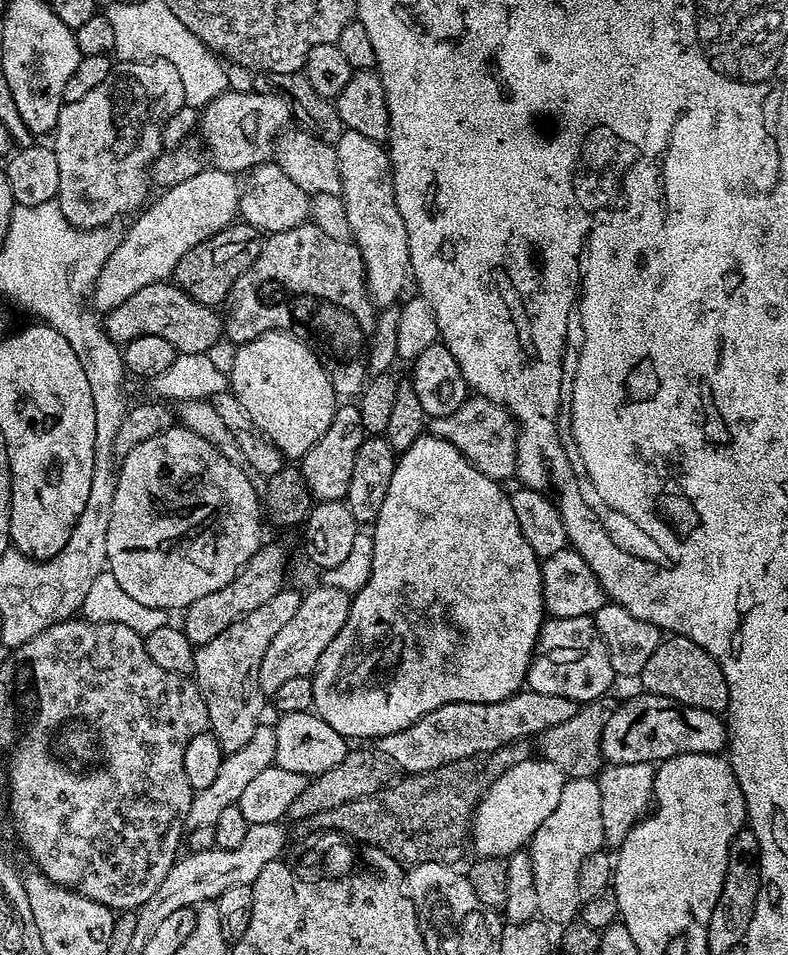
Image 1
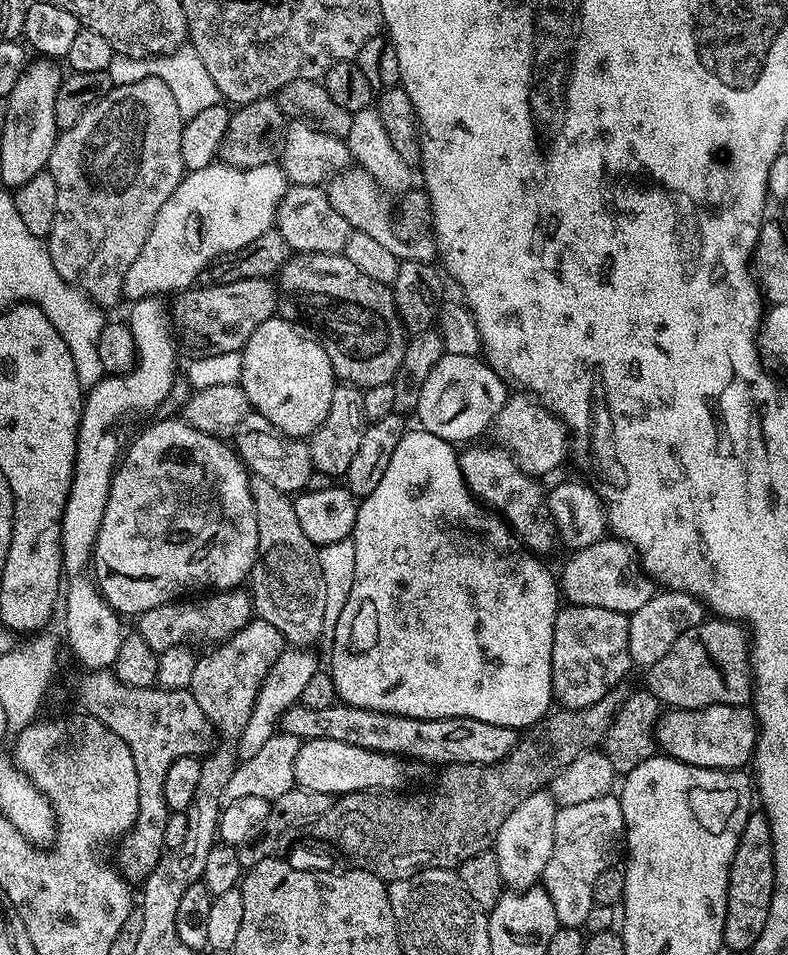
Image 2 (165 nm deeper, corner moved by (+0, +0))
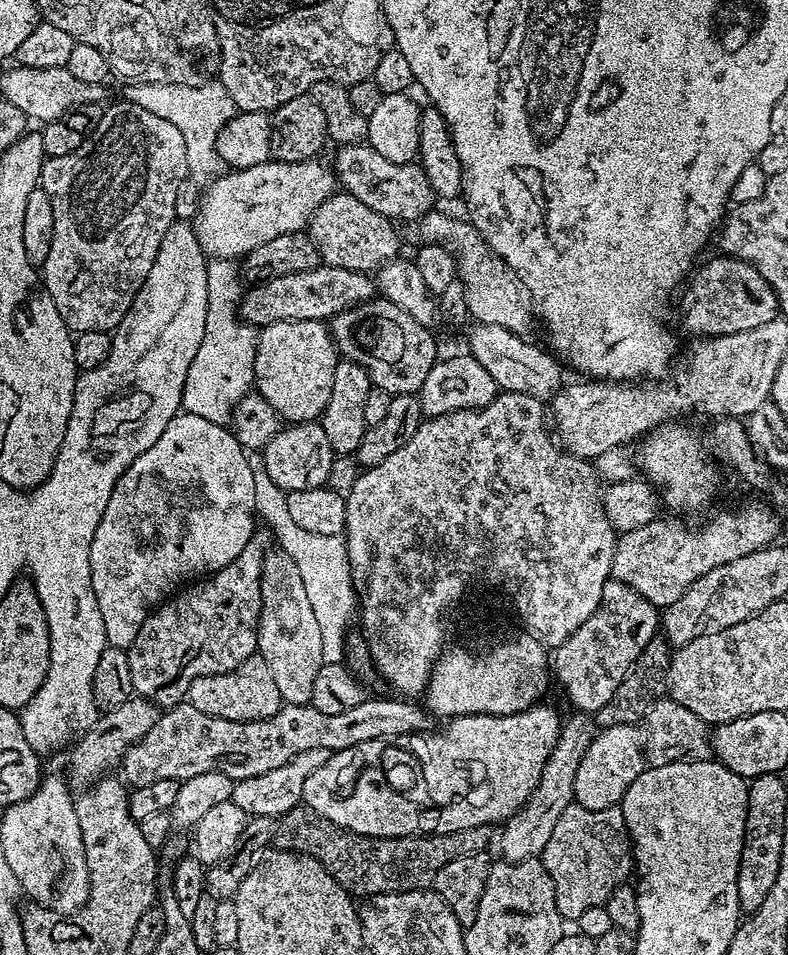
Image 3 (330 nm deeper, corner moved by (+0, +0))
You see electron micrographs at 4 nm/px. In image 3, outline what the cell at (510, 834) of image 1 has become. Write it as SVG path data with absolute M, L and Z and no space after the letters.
M615 724L609 728L600 728L586 754L582 755L577 780L574 782L575 803L586 810L617 807L626 790L630 790L630 782L634 782L634 778L638 778L638 774L645 770L645 739L645 733L634 724Z

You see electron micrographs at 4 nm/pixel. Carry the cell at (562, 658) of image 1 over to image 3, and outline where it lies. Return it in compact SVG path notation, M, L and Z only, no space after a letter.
M609 578L602 586L602 602L598 610L566 638L554 650L550 664L554 676L560 679L573 709L581 713L595 714L599 708L606 706L618 690L622 678L632 669L632 664L646 650L646 646L655 636L662 624L662 616L657 608L638 590L622 582Z

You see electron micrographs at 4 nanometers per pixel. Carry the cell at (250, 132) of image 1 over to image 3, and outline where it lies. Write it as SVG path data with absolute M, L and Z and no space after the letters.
M345 144L337 147L334 171L339 187L370 210L388 219L415 222L433 209L436 195L419 163L394 163L367 144Z

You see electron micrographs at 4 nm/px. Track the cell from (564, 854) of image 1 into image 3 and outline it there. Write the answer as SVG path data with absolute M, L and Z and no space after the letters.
M574 802L569 808L562 810L562 818L558 818L558 823L554 825L554 834L550 834L550 842L546 842L542 859L554 882L558 914L564 917L565 921L574 922L585 910L590 910L590 906L604 905L612 891L619 884L625 883L634 872L632 840L622 818L622 810L618 806L606 810L586 810Z

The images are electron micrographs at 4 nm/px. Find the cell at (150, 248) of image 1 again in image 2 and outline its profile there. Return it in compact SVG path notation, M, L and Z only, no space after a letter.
M214 162L202 170L188 172L174 194L166 198L166 206L158 210L158 218L154 218L154 226L146 238L146 246L142 246L142 254L138 254L130 270L126 270L123 299L135 302L145 300L147 296L157 296L164 292L176 294L193 287L199 281L196 279L203 272L205 275L217 260L250 246L254 238L273 231L276 211L289 187L284 169L276 162L253 168L231 168L226 163Z

